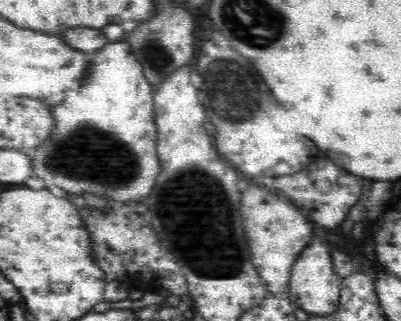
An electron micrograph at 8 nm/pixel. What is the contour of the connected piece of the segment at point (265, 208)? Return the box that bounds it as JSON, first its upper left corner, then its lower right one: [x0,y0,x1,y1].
[241,186,313,295]

